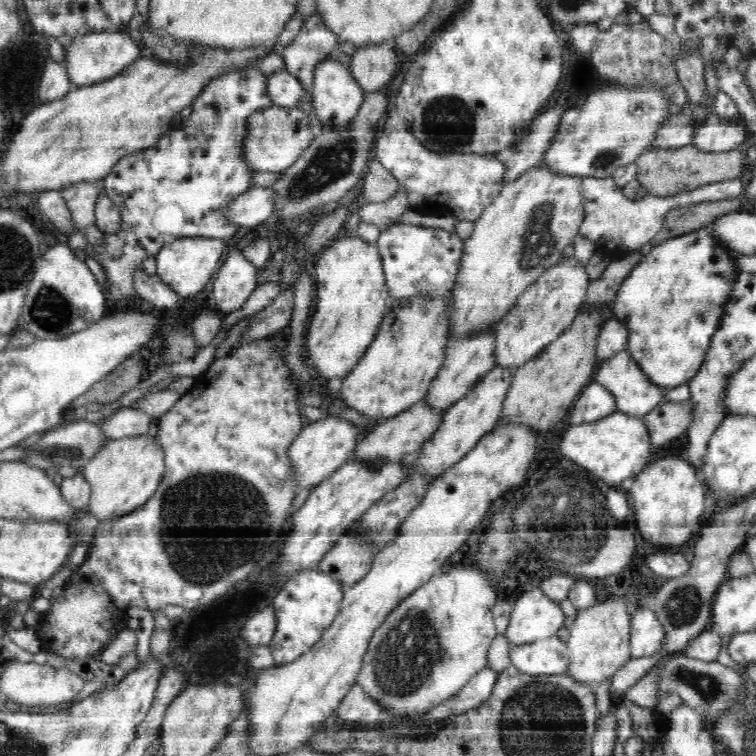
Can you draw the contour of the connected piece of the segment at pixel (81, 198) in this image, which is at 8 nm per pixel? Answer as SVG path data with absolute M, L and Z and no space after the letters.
M81 182L62 189L60 193L69 208L72 222L78 229L95 222L95 204L98 196L104 192L104 184L96 182Z

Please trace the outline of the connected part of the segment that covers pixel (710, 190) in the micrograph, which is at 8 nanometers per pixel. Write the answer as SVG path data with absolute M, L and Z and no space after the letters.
M587 176L582 178L582 190L583 221L579 233L594 242L604 252L622 252L622 248L636 250L642 244L648 244L656 236L657 231L663 227L665 216L669 210L677 206L698 204L699 202L739 199L743 196L744 184L739 178L735 178L732 181L726 180L717 182L717 184L702 185L690 192L686 189L686 192L676 194L676 196L663 198L647 194L644 198L634 201L624 196L612 176L606 178Z

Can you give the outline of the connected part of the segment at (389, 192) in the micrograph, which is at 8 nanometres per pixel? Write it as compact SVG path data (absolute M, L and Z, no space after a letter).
M378 159L368 162L368 172L362 186L365 203L389 201L398 192L398 186L399 181Z

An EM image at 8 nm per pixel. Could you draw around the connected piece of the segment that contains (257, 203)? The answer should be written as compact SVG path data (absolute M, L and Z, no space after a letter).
M254 187L240 198L229 203L225 214L234 226L248 230L262 224L273 214L274 191L271 188Z

